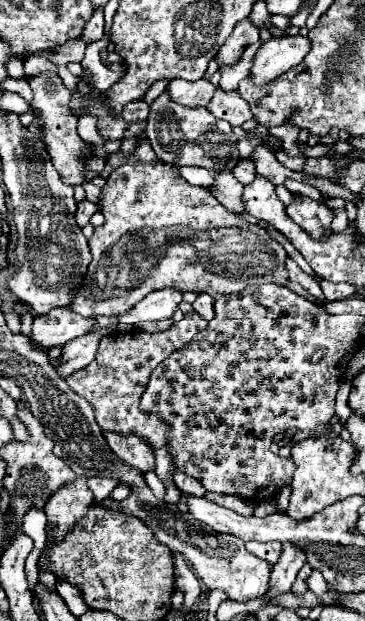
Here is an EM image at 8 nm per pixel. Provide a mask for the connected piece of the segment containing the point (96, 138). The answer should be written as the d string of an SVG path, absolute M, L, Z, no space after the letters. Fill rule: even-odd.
M83 114L79 118L79 126L77 126L77 132L83 140L87 142L93 142L95 146L95 152L107 152L105 150L105 140L101 140L101 134L97 132L96 126L97 118L92 114Z

